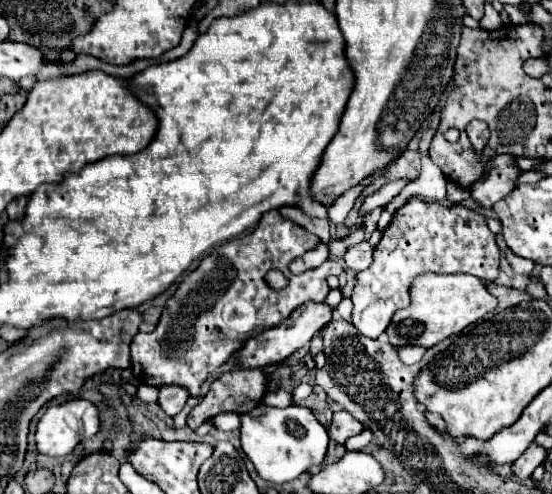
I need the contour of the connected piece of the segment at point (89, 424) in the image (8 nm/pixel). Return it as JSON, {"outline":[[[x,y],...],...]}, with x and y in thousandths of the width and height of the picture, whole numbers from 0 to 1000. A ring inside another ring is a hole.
{"outline":[[[130,808],[116,820],[87,824],[83,836],[72,844],[65,864],[65,913],[91,921],[91,925],[116,925],[134,913],[134,905],[149,893],[178,877],[181,868],[181,832],[170,816],[152,808]]]}

